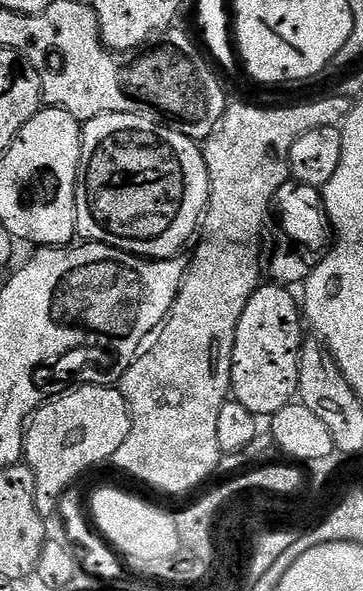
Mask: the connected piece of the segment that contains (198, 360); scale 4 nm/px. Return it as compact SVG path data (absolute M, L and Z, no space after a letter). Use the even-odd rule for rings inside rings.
M335 94L335 104L322 104L319 99L319 108L310 108L307 102L291 105L295 112L284 112L281 106L254 108L251 104L228 103L219 125L202 145L209 174L209 198L194 245L195 257L190 257L187 274L171 313L155 331L145 334L133 362L122 369L123 377L117 381L131 411L131 429L129 438L121 442L121 450L111 456L110 463L139 480L147 480L151 488L160 488L163 492L187 492L216 475L219 467L217 418L221 418L221 410L231 396L231 364L237 322L241 322L248 298L261 284L259 239L263 236L263 220L265 224L272 198L291 176L293 142L314 128L335 126L335 116L339 116L339 108L343 108L343 94Z

